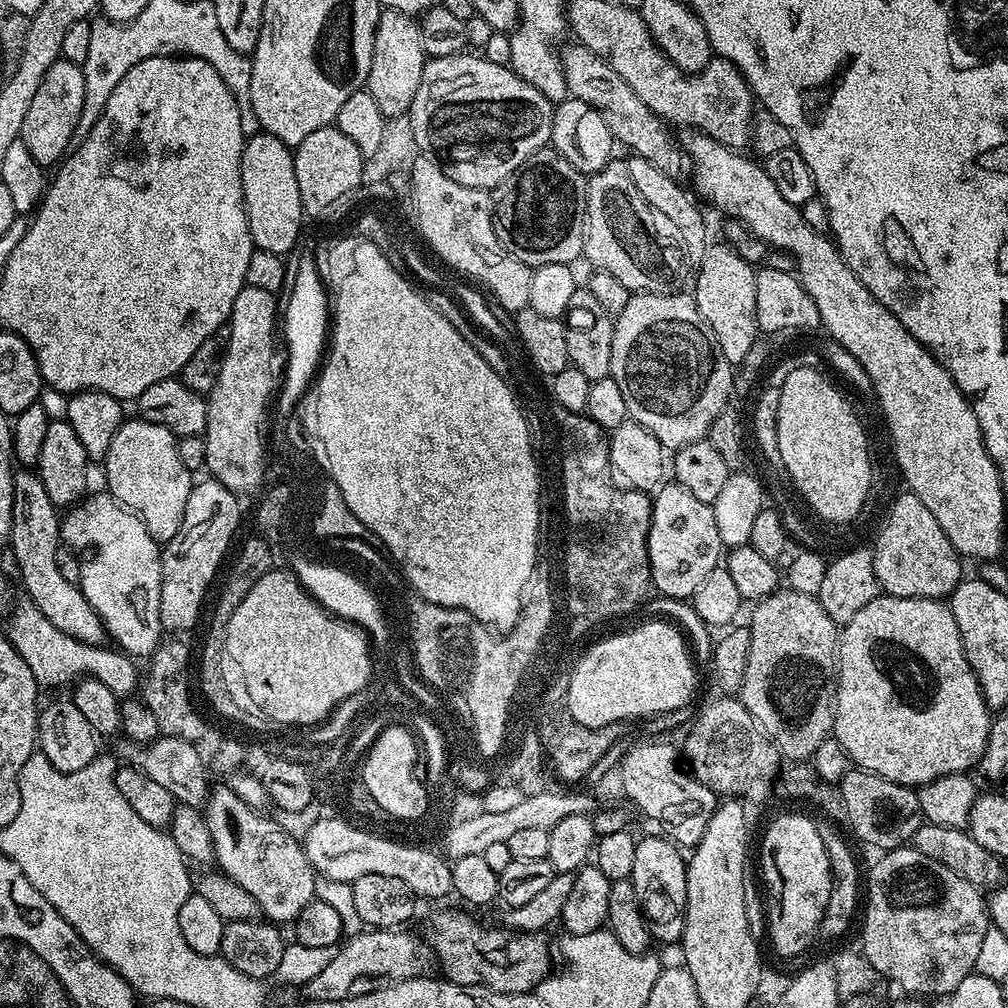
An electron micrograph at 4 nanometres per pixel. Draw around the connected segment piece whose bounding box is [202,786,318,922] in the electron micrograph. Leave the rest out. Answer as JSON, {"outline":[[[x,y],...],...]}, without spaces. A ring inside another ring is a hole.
{"outline":[[[230,786],[213,787],[202,811],[206,826],[210,826],[219,871],[238,882],[246,894],[251,894],[269,921],[295,921],[303,908],[314,899],[318,879],[301,841],[297,837],[295,840],[292,837],[295,835],[283,823],[275,824],[270,817],[260,816],[264,814],[238,798]]]}

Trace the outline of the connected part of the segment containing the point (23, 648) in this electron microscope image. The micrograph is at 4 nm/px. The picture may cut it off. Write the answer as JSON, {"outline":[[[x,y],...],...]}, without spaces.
{"outline":[[[20,598],[20,601],[17,602],[16,609],[13,610],[12,617],[8,620],[6,635],[9,642],[14,646],[14,650],[18,650],[18,654],[22,654],[22,662],[26,662],[26,666],[30,666],[30,674],[34,674],[37,685],[39,685],[41,689],[56,688],[59,684],[69,683],[68,685],[71,685],[81,678],[91,678],[102,682],[117,698],[131,697],[133,693],[135,693],[132,692],[135,688],[137,691],[137,661],[133,659],[133,657],[129,656],[127,652],[119,651],[112,646],[87,644],[78,638],[70,638],[66,634],[62,634],[62,630],[58,630],[58,626],[52,625],[49,620],[44,617],[42,610],[38,610],[38,606],[34,606],[34,602],[30,599]]]}

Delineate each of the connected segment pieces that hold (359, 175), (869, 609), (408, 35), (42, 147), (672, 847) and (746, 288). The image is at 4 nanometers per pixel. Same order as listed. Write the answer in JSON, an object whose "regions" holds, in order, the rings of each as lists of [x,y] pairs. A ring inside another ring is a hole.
{"regions":[[[[329,126],[302,138],[302,142],[295,145],[292,161],[302,206],[305,213],[312,217],[326,211],[331,204],[338,203],[359,186],[364,176],[366,157],[360,153],[358,146],[354,146],[354,142],[350,142],[350,138],[346,138],[346,134],[342,134],[342,130]]],[[[881,594],[874,598],[874,602],[862,606],[850,622],[843,625],[838,632],[836,645],[836,702],[832,717],[834,739],[842,742],[842,750],[846,750],[849,761],[855,767],[864,768],[868,772],[878,774],[890,782],[898,782],[909,786],[929,784],[934,778],[942,778],[946,774],[968,772],[980,763],[982,754],[986,750],[986,742],[990,734],[992,716],[988,703],[980,689],[978,678],[966,662],[966,650],[962,650],[962,638],[958,634],[958,622],[954,622],[951,607],[944,600],[927,600],[926,598],[902,598]]],[[[383,9],[374,34],[374,54],[366,90],[374,97],[374,103],[378,105],[378,110],[382,110],[384,117],[407,117],[418,90],[418,82],[422,82],[425,59],[417,17],[407,16],[398,10]]],[[[63,58],[56,60],[42,78],[26,118],[22,118],[20,140],[26,142],[26,150],[34,157],[34,162],[45,166],[57,165],[69,151],[70,134],[78,126],[78,114],[82,114],[82,90],[84,89],[84,69],[79,64],[71,64]]],[[[648,836],[641,839],[634,850],[634,870],[630,877],[634,890],[638,890],[638,902],[644,916],[648,919],[648,928],[657,941],[665,940],[672,944],[684,935],[684,911],[686,910],[686,882],[688,881],[688,865],[679,847],[673,841],[660,836]]],[[[713,243],[708,251],[704,253],[702,259],[698,262],[700,268],[696,272],[696,292],[694,299],[698,306],[698,314],[702,314],[704,321],[710,326],[722,354],[728,353],[728,356],[735,360],[737,365],[743,365],[747,361],[747,355],[750,353],[749,344],[753,330],[753,313],[756,310],[758,294],[754,290],[757,269],[748,265],[748,260],[744,256],[739,256],[728,244]]]]}

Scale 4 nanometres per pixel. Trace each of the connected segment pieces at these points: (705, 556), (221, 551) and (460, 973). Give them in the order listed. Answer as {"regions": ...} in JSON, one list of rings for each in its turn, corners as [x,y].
{"regions":[[[[665,483],[652,500],[648,558],[651,587],[657,588],[661,597],[691,598],[706,574],[717,568],[722,560],[722,545],[711,504],[698,502],[690,490],[678,483]]],[[[205,478],[204,481],[193,483],[192,493],[186,502],[186,514],[182,518],[182,526],[178,526],[178,534],[170,538],[170,542],[163,545],[160,553],[160,597],[158,598],[158,618],[161,629],[168,634],[184,634],[200,620],[200,607],[204,604],[204,595],[209,594],[221,571],[232,537],[237,535],[242,524],[240,518],[240,504],[237,493],[217,480]]],[[[444,908],[441,912],[436,912],[428,921],[424,924],[424,932],[422,931],[422,940],[425,945],[430,949],[431,955],[440,963],[443,979],[448,980],[451,984],[461,984],[462,986],[482,986],[483,988],[489,988],[491,992],[501,992],[502,994],[519,994],[520,992],[531,993],[540,983],[546,979],[553,971],[554,965],[552,965],[552,956],[554,960],[554,952],[548,949],[547,935],[537,934],[535,932],[514,932],[511,928],[505,928],[503,926],[497,926],[497,928],[487,928],[480,920],[475,920],[471,916],[473,913],[459,912],[456,908]]]]}

